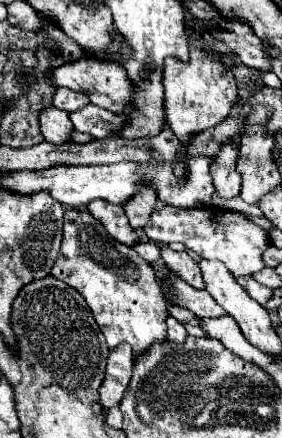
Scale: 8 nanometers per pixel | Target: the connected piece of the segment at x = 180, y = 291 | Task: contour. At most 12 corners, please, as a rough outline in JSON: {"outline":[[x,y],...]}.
{"outline":[[162,259],[150,263],[160,283],[170,287],[168,303],[200,319],[226,315],[204,289],[174,277]]}

